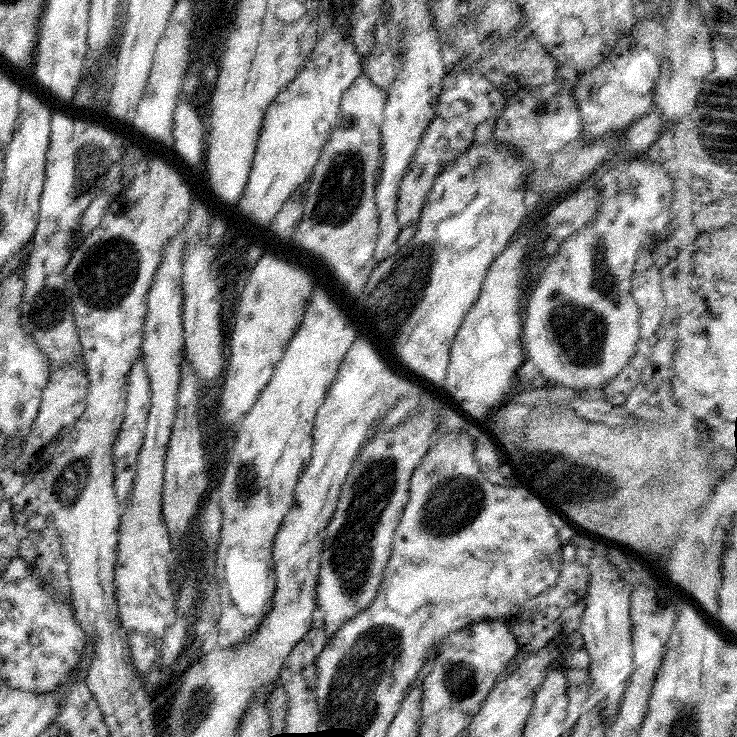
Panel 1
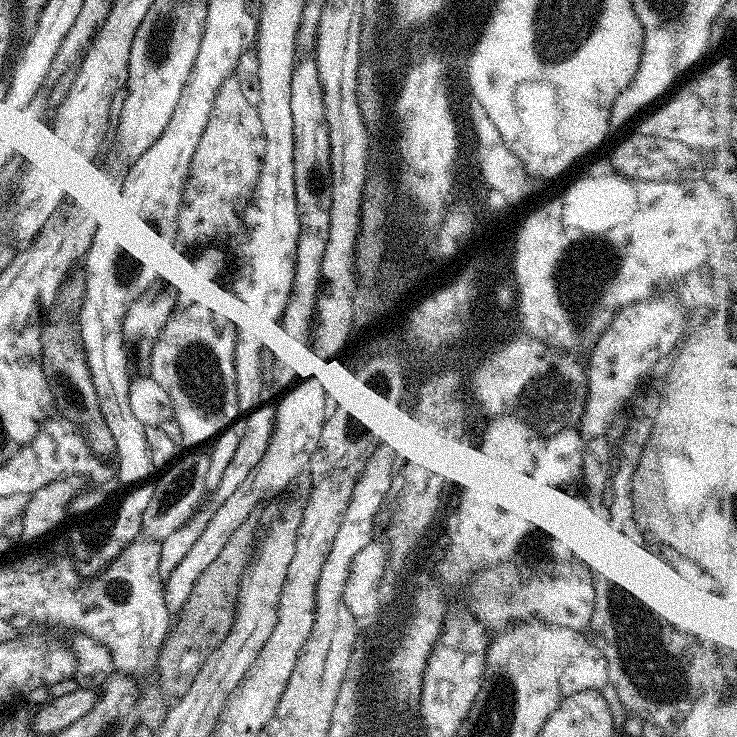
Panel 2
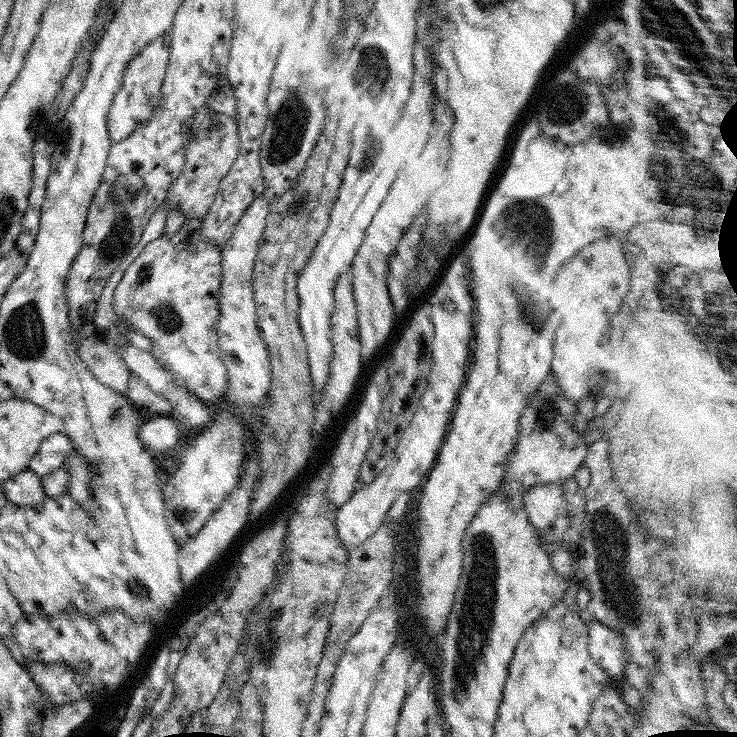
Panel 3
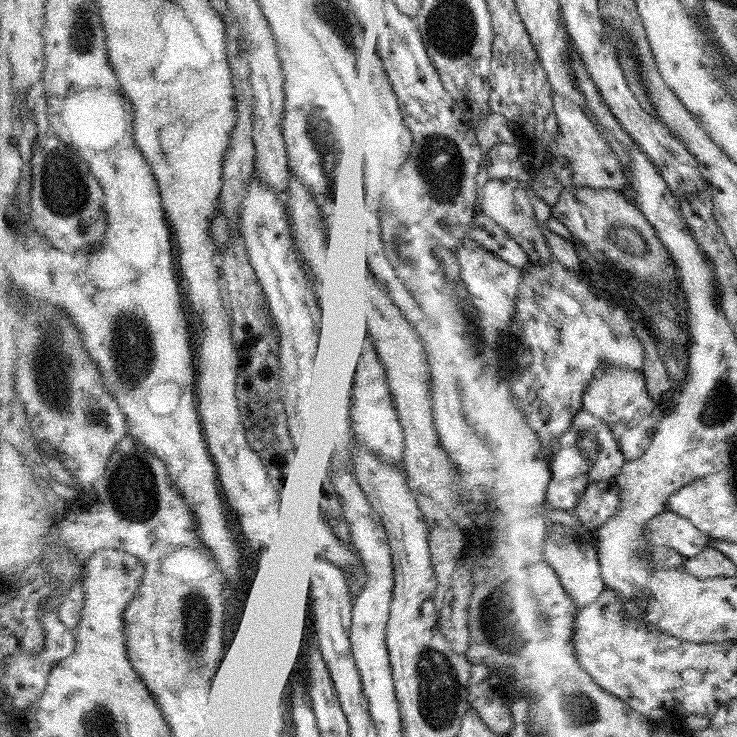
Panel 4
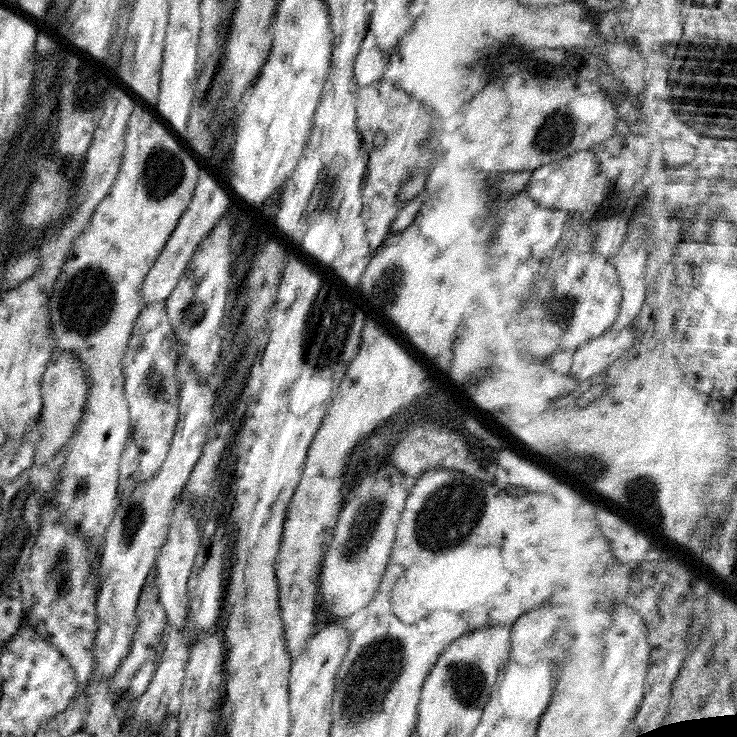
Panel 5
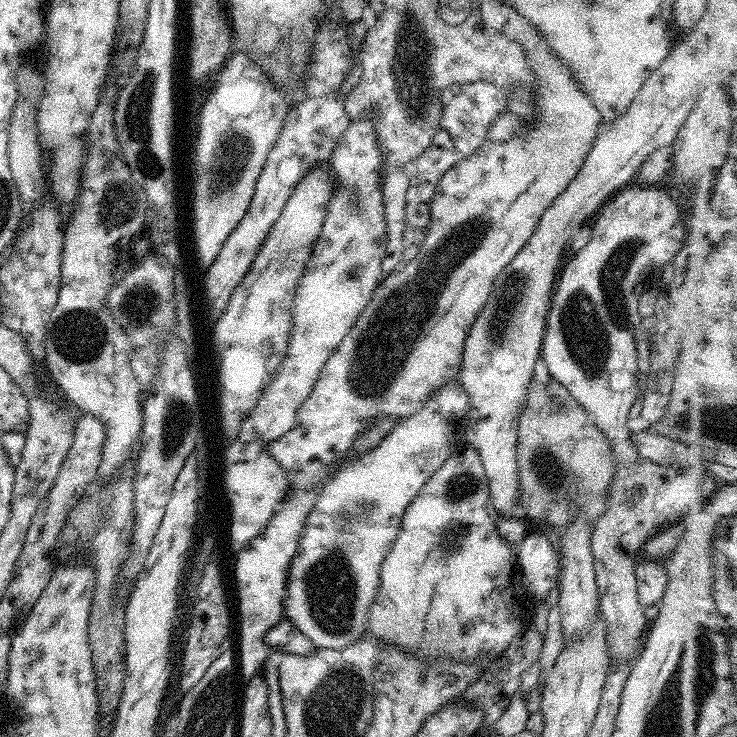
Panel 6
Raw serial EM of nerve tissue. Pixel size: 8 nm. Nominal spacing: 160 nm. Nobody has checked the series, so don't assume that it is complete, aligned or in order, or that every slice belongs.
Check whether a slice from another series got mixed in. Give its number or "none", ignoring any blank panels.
none

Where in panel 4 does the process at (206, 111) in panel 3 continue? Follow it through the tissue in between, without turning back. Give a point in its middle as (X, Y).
(506, 203)

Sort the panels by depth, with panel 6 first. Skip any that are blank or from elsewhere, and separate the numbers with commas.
6, 1, 5, 2, 3, 4

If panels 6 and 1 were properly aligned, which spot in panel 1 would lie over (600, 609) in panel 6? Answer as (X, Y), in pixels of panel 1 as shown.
(619, 573)

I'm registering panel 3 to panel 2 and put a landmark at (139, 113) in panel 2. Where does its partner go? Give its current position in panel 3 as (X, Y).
(104, 119)

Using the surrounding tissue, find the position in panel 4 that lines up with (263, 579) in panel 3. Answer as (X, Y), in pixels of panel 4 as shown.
(450, 634)

